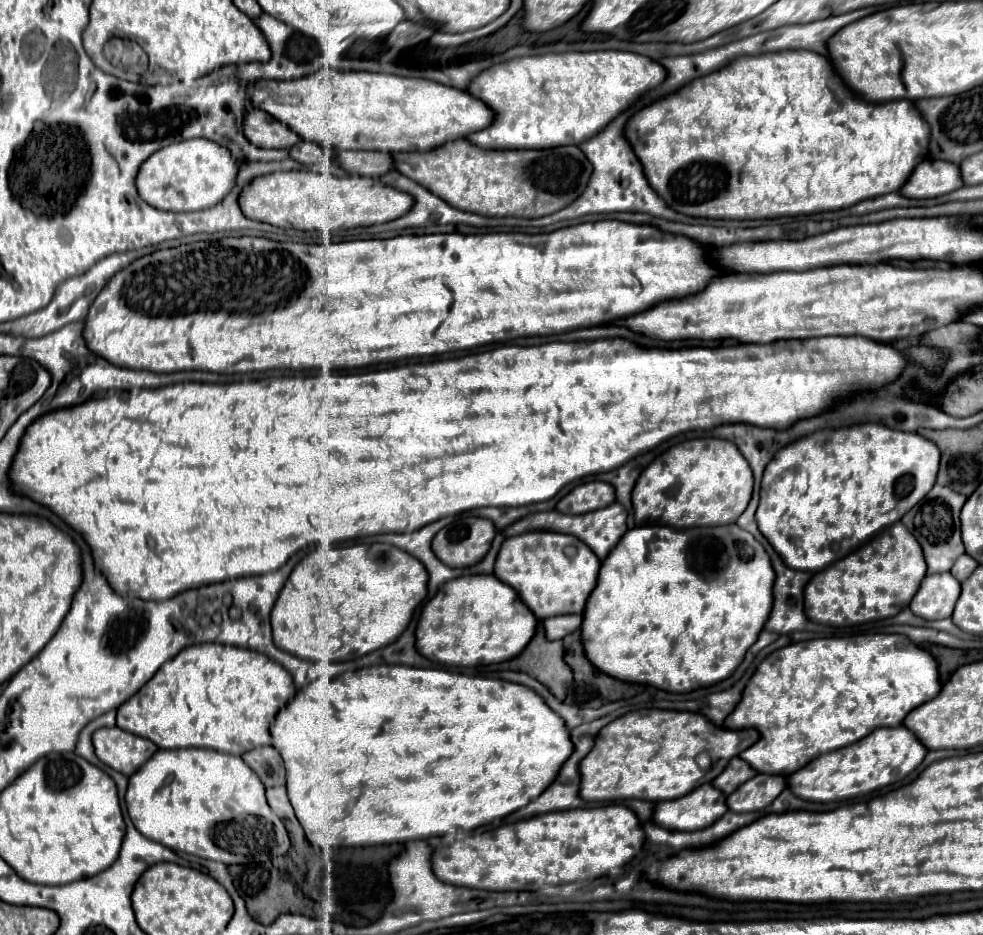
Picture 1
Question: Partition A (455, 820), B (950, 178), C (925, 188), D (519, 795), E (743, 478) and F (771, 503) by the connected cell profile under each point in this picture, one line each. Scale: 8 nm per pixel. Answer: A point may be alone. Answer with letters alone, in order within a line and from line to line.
A D
B C
E
F

